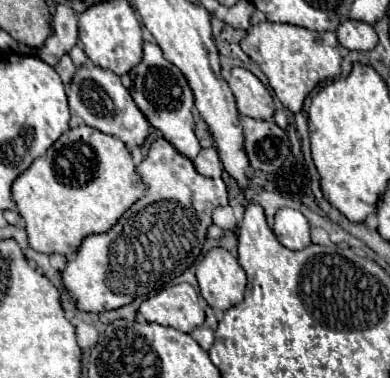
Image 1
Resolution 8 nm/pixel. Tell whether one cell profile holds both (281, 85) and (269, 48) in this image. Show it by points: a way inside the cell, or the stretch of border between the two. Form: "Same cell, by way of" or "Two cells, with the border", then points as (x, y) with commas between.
Same cell, by way of (280, 85)

